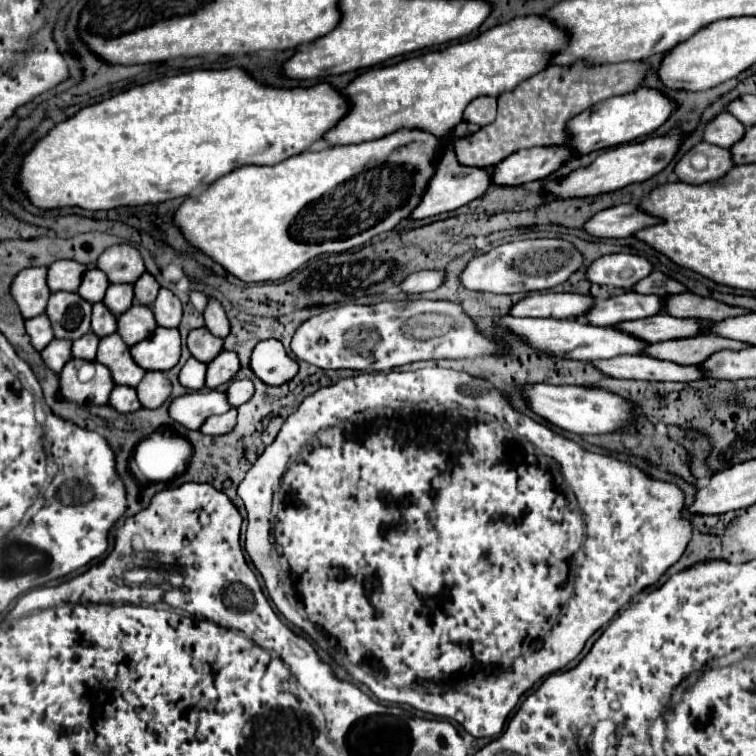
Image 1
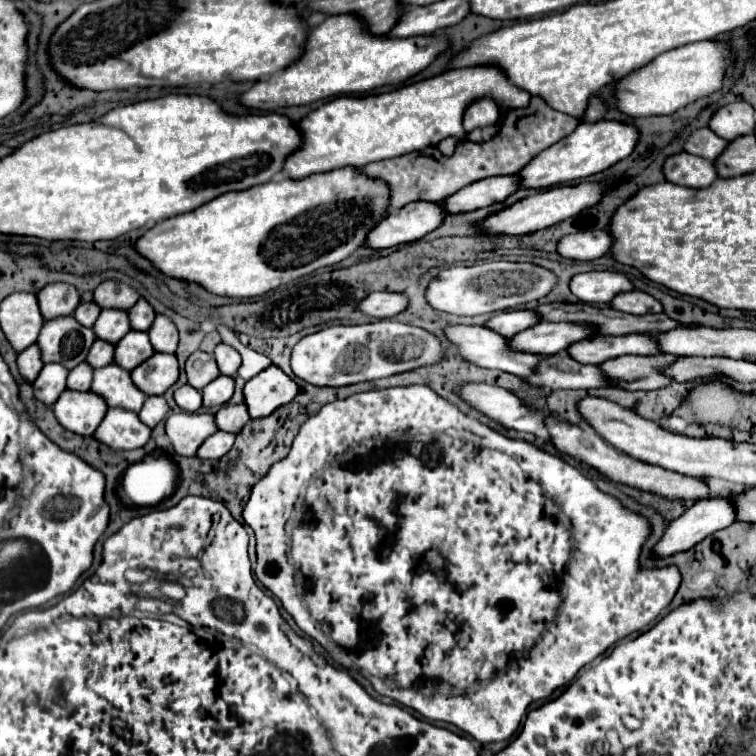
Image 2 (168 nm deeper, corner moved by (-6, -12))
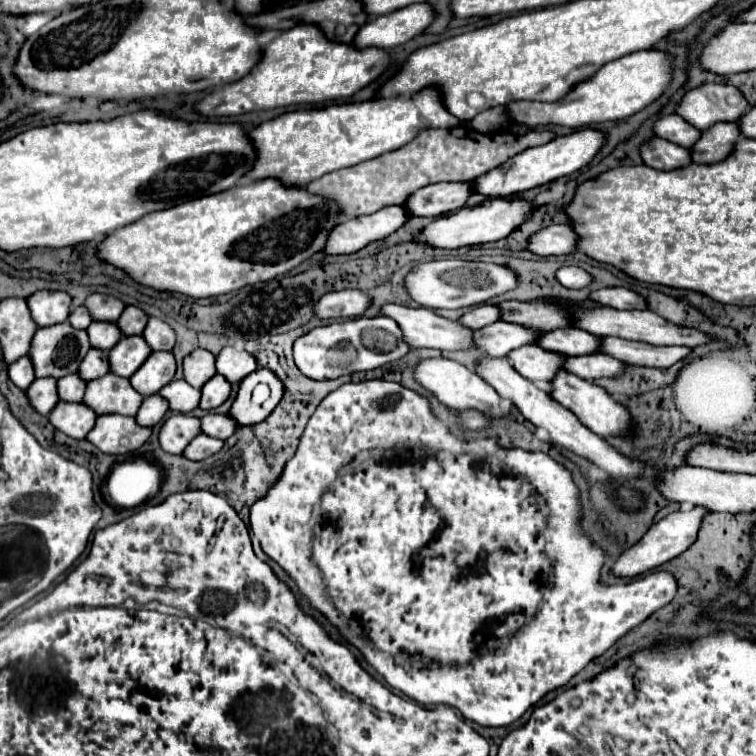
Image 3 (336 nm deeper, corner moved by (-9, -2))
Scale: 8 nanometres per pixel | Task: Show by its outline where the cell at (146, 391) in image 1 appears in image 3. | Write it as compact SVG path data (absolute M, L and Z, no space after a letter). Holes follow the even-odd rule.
M151 394L151 396L147 396L143 400L143 404L141 404L141 408L139 408L137 416L135 416L137 424L155 426L165 416L167 410L169 410L169 402L159 394Z

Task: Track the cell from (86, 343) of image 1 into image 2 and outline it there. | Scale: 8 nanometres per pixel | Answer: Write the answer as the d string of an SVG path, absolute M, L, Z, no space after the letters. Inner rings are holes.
M80 364L80 368L74 368L68 374L66 388L86 392L90 388L90 382L92 382L92 368L88 368L88 364Z

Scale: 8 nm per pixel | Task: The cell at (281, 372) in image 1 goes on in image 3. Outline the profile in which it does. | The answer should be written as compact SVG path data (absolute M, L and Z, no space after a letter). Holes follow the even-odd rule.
M259 368L243 378L237 398L229 414L239 422L239 426L253 426L263 422L283 396L283 382L273 370ZM259 388L259 394L255 394Z

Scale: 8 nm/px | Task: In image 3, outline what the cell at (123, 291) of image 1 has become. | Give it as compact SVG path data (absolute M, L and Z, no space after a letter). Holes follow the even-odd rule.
M91 322L91 326L87 328L87 334L89 334L91 346L101 350L111 350L123 338L115 322Z

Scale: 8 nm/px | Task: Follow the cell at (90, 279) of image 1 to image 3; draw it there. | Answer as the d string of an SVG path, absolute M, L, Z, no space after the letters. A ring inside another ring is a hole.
M77 306L71 314L69 314L69 322L71 326L75 326L77 330L85 330L91 324L91 314L87 314L87 306Z

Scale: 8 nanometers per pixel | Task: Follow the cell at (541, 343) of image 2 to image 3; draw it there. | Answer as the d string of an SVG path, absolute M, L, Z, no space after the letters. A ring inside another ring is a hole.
M495 322L495 326L485 326L475 332L475 342L489 356L507 356L511 350L527 344L535 344L541 332L513 322Z

